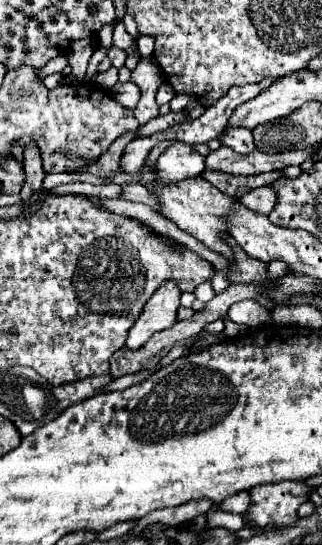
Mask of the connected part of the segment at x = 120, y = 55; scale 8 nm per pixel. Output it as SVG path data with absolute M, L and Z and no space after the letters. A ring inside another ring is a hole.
M112 45L112 47L108 49L108 57L110 57L112 65L120 69L120 67L126 63L126 59L128 59L128 53L126 53L124 49L120 49L120 47L114 47L114 45Z

